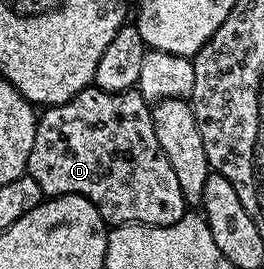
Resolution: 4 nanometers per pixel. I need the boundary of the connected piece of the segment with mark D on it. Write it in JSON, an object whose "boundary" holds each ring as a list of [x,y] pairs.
{"boundary":[[[90,86],[75,94],[73,100],[46,107],[37,122],[27,174],[39,182],[46,197],[86,196],[109,226],[171,226],[187,215],[187,205],[183,190],[179,190],[175,170],[171,170],[171,162],[167,162],[167,154],[163,154],[163,146],[159,146],[159,138],[155,138],[150,101],[142,98],[136,90],[104,92],[99,87]]]}

